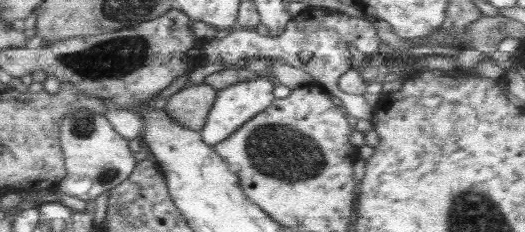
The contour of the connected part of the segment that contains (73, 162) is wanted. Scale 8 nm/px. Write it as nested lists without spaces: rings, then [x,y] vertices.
[[[90,107],[77,109],[61,119],[59,146],[65,156],[67,174],[56,190],[86,202],[95,200],[106,190],[122,184],[130,176],[140,156],[133,140],[123,138],[113,129],[104,114],[91,112]]]

